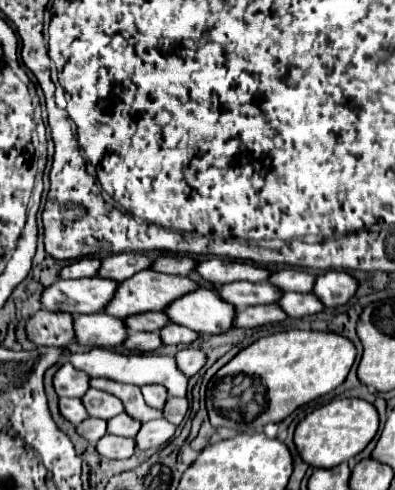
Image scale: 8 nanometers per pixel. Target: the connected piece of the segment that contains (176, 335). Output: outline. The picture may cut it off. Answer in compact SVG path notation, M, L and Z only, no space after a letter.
M168 324L168 326L164 326L162 332L160 332L160 336L164 336L164 346L166 344L186 344L188 346L190 342L194 342L194 340L200 338L198 332L194 334L194 330L184 328L180 324Z

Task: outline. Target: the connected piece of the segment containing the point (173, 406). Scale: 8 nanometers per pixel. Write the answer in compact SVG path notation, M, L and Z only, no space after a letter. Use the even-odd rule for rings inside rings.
M176 396L168 398L168 402L164 406L164 416L168 422L178 426L184 420L186 412L188 412L188 400L186 398L176 398Z

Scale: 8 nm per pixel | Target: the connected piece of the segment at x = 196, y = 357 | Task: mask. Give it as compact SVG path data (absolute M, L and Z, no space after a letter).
M184 348L176 354L176 362L180 366L180 370L184 370L184 374L194 376L196 372L200 372L200 368L206 364L206 354L202 350L192 350L192 348Z

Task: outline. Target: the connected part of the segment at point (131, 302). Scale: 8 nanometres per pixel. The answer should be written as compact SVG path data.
M142 270L140 274L134 274L134 278L128 278L128 282L120 282L120 290L116 290L116 298L112 298L112 302L108 304L108 310L104 312L116 314L116 318L128 318L128 316L142 314L142 312L166 310L174 300L198 288L200 286L188 276L172 276L172 274L156 272L156 270Z

